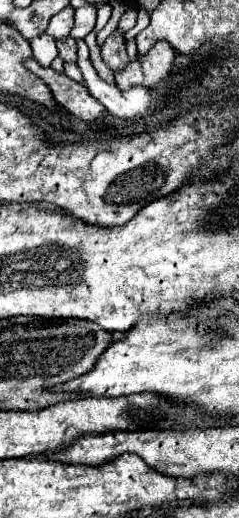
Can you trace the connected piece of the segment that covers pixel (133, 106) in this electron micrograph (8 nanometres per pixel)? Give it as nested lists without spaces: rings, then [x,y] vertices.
[[[78,40],[78,60],[76,60],[76,64],[78,64],[80,70],[82,70],[85,87],[110,114],[114,114],[114,116],[118,116],[118,118],[138,118],[138,116],[144,116],[144,114],[150,110],[150,92],[148,92],[148,88],[144,88],[144,86],[134,86],[125,92],[121,91],[115,83],[110,85],[98,76],[98,72],[94,70],[94,66],[92,66],[92,62],[90,62],[89,48],[86,46],[84,40]]]

